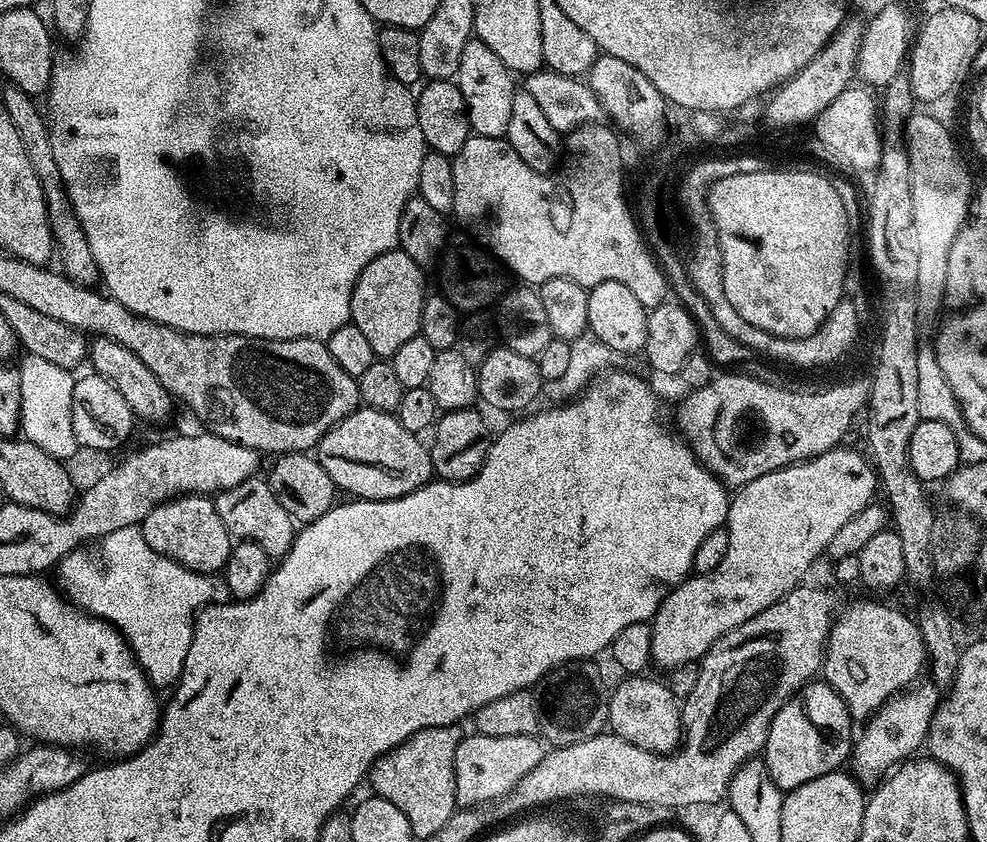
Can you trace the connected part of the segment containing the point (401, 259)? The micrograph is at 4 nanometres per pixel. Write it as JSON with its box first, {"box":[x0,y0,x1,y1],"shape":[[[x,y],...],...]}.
{"box":[350,250,426,358],"shape":[[[393,250],[378,254],[358,274],[356,285],[350,298],[350,323],[358,326],[370,342],[370,350],[378,358],[390,358],[410,338],[420,334],[422,306],[426,299],[424,292],[425,269],[410,254]]]}

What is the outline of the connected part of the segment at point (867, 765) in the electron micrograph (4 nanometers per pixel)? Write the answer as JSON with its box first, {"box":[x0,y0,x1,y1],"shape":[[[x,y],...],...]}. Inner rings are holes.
{"box":[850,683,942,781],"shape":[[[917,683],[911,690],[893,696],[874,715],[868,717],[863,725],[864,733],[861,736],[859,733],[858,739],[852,745],[850,757],[851,771],[861,781],[868,780],[879,772],[887,773],[893,766],[909,759],[915,753],[912,751],[927,741],[928,727],[942,696],[934,683],[924,683]]]}

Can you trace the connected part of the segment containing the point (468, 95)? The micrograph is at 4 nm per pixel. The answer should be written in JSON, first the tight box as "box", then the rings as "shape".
{"box":[454,38,518,138],"shape":[[[475,38],[466,42],[466,47],[462,49],[462,59],[458,61],[458,74],[454,77],[454,82],[462,90],[462,98],[466,102],[466,114],[468,115],[468,127],[475,135],[485,136],[486,138],[507,137],[508,127],[510,126],[510,109],[514,107],[514,94],[518,91],[518,84],[515,84],[514,74],[486,46],[486,42]]]}

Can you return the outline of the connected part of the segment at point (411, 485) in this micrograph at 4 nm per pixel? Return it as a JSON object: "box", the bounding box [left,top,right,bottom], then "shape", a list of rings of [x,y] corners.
{"box":[314,407,433,500],"shape":[[[359,407],[334,425],[314,449],[316,460],[341,493],[361,500],[402,498],[433,479],[432,453],[417,433],[403,428],[391,412]]]}

